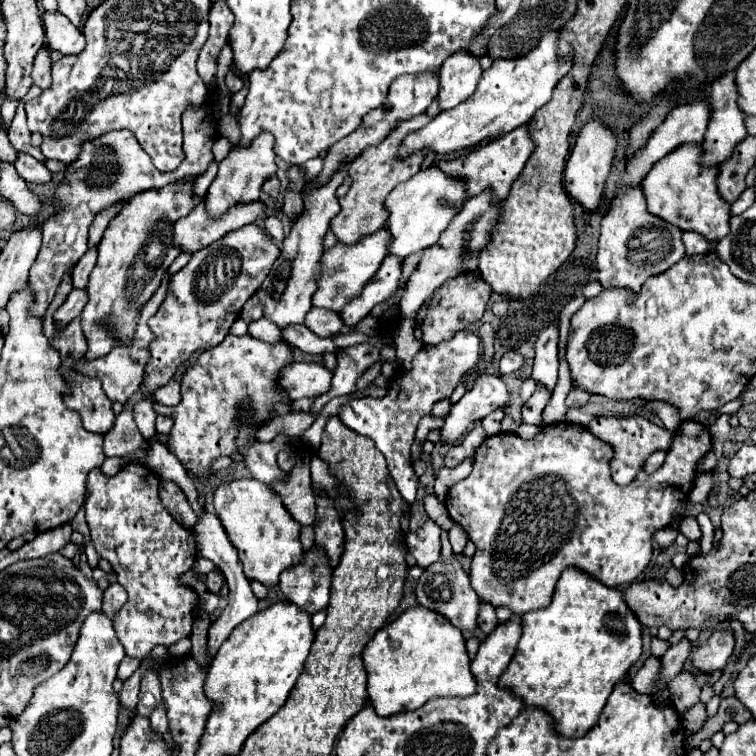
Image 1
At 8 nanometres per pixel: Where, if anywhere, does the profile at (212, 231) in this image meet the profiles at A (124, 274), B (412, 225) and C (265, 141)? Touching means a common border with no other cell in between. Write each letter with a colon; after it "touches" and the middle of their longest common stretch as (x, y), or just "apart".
A: touches (170, 228)
B: apart
C: touches (227, 212)

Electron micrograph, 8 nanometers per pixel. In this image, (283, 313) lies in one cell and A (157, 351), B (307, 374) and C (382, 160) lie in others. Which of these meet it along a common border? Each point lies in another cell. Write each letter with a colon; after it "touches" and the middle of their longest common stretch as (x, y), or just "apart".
A: touches (262, 283)
B: apart
C: touches (336, 213)

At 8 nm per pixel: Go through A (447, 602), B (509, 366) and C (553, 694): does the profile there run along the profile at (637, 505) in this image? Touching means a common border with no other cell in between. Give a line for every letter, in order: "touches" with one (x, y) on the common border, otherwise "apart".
A: touches (472, 589)
B: apart
C: touches (559, 578)

